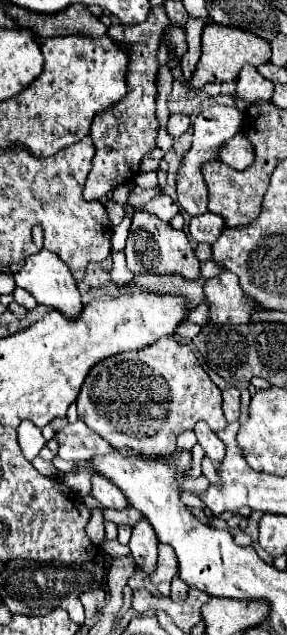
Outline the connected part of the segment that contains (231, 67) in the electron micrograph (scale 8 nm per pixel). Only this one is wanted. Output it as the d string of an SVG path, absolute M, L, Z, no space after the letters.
M216 25L214 29L204 29L202 33L202 57L200 63L190 79L190 85L194 89L202 89L206 83L226 83L234 81L244 65L258 67L262 63L270 61L270 43L262 37L256 37L254 33L240 31L238 27L224 27Z

